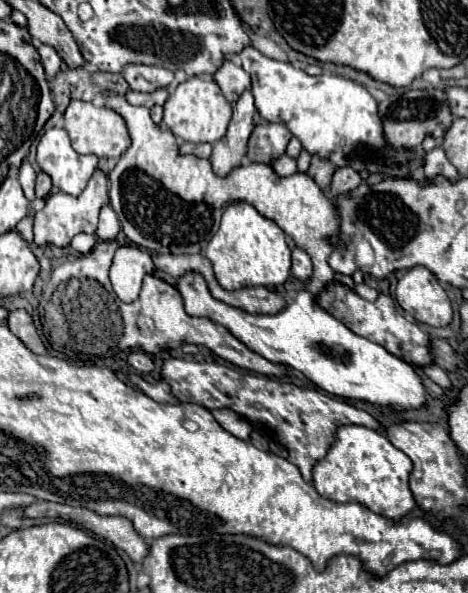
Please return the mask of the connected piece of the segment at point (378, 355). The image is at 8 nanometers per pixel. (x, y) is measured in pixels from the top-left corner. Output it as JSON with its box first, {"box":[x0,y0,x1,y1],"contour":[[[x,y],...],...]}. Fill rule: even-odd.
{"box":[175,271,425,409],"contour":[[[187,271],[177,279],[175,287],[185,301],[187,315],[205,317],[217,325],[223,325],[257,355],[303,373],[311,383],[331,395],[389,405],[395,409],[417,409],[425,403],[425,387],[409,363],[391,355],[385,347],[355,335],[341,321],[321,309],[315,295],[309,291],[297,293],[295,301],[277,315],[251,315],[239,307],[217,301],[211,295],[203,275],[197,271]]]}

